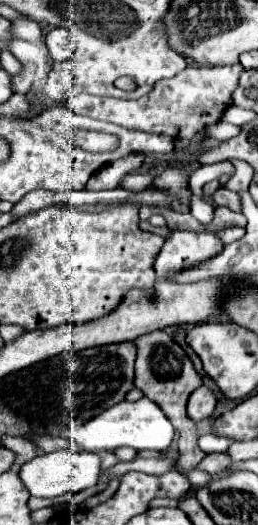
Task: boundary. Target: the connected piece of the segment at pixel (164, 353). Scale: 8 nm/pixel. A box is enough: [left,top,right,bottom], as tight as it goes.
[133,329,205,475]

